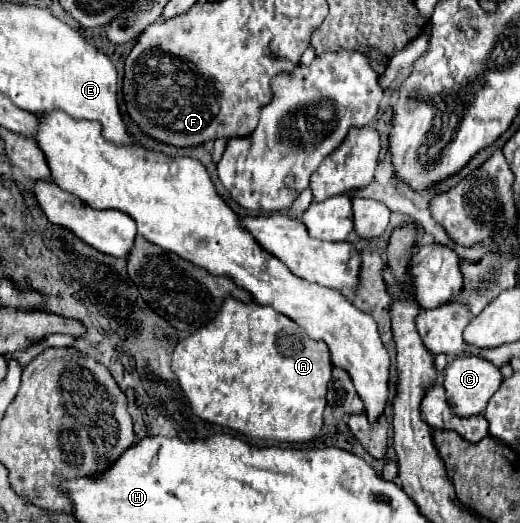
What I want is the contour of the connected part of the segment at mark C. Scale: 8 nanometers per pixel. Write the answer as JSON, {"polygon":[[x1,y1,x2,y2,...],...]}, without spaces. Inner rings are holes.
{"polygon":[[478,356,454,358,454,362,450,362,444,370,444,388,446,388,448,406,452,408,452,412,456,416,482,414,482,410,486,408,486,402,498,390,500,382,502,382,500,370,492,362,488,362,484,358,478,358]]}

